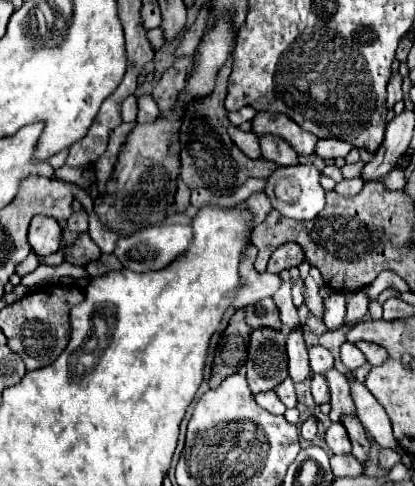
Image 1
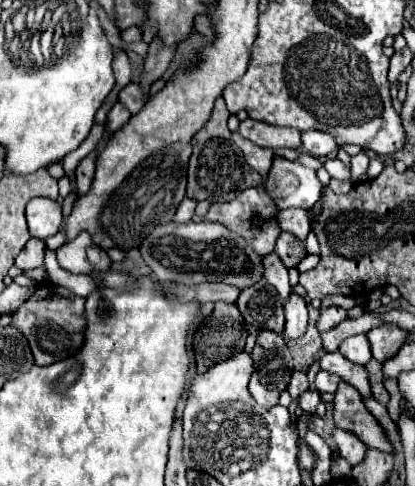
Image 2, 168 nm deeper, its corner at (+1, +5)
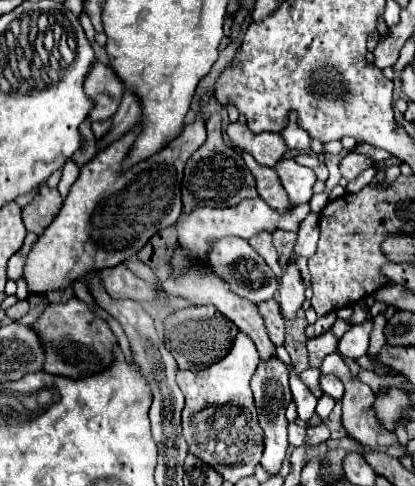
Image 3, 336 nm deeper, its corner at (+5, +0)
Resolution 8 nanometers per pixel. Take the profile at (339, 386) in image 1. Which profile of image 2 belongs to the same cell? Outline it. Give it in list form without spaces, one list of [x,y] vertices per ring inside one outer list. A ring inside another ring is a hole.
[[[344,381],[340,383],[334,397],[334,421],[340,429],[354,433],[364,445],[378,451],[394,453],[392,443],[388,441],[376,417],[366,409],[360,393]]]

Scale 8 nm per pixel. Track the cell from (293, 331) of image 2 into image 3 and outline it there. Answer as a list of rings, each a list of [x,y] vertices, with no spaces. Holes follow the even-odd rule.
[[[286,266],[276,300],[280,304],[282,316],[286,320],[294,320],[298,310],[302,308],[302,302],[304,302],[304,286],[302,286],[300,272],[296,266]]]

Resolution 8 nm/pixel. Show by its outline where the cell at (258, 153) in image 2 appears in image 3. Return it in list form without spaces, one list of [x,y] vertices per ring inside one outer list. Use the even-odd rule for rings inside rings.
[[[240,152],[242,160],[246,162],[248,170],[252,172],[252,176],[256,178],[256,188],[258,188],[258,196],[270,204],[270,208],[274,210],[280,210],[280,212],[286,212],[290,210],[290,206],[286,204],[286,192],[282,192],[282,186],[278,184],[278,176],[274,172],[274,168],[268,168],[268,166],[262,166],[258,164],[248,152]]]

